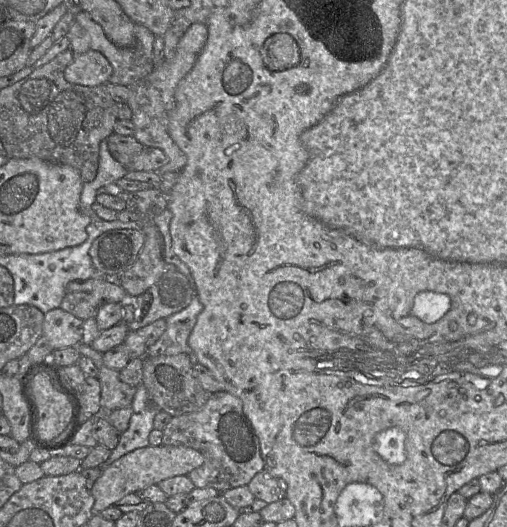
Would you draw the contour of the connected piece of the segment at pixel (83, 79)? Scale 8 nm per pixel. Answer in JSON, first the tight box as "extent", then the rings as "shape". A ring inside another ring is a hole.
{"extent":[64,50,112,87],"shape":[[[96,50],[75,55],[64,70],[64,78],[72,84],[94,87],[107,84],[112,75],[112,66],[106,57]]]}

